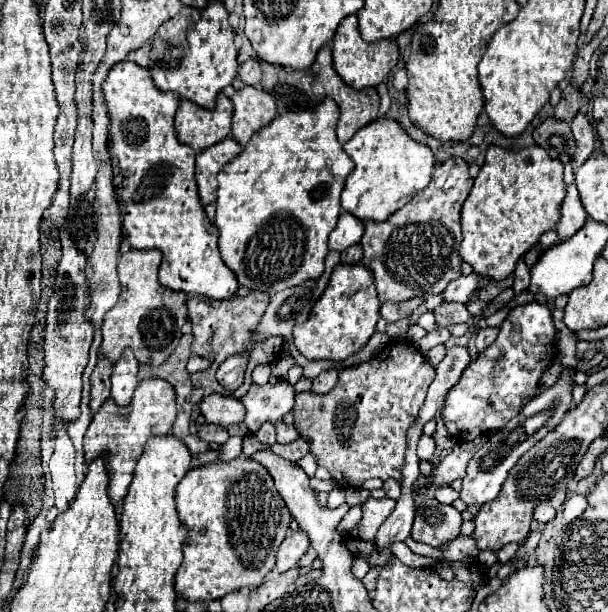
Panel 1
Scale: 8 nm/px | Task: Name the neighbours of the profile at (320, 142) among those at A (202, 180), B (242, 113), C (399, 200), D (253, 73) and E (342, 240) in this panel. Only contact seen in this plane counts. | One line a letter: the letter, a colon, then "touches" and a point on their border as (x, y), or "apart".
A: touches (219, 172)
B: touches (259, 129)
C: touches (347, 176)
D: apart
E: touches (331, 230)

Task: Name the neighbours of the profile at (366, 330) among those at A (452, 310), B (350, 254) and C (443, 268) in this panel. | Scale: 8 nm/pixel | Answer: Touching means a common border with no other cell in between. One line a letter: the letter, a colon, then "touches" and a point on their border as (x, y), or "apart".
A: apart
B: touches (350, 264)
C: touches (373, 280)

